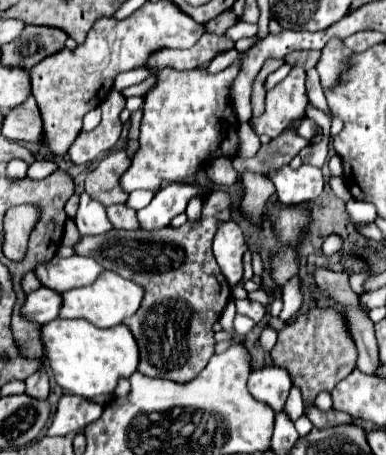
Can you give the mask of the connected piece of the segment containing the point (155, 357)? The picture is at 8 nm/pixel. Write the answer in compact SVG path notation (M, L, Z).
M212 191L204 197L198 221L186 221L182 227L164 227L158 231L110 229L102 235L86 235L74 245L76 255L92 257L104 269L116 271L144 289L142 307L124 323L140 349L140 373L186 383L212 357L216 343L212 325L220 319L230 297L226 277L212 255L212 239L218 221L230 219L230 207L232 199L226 191Z

